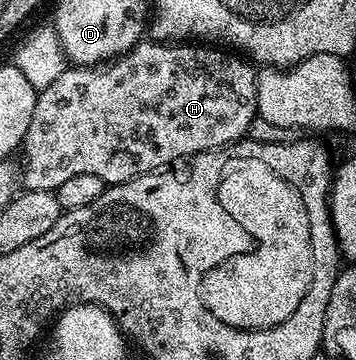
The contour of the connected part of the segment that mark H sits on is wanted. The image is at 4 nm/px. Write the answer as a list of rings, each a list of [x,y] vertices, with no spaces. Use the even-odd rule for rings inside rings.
[[[141,42],[134,45],[130,51],[117,56],[115,60],[99,66],[65,67],[64,72],[60,73],[50,86],[41,88],[36,93],[34,118],[30,118],[30,130],[26,130],[26,138],[22,145],[24,168],[22,164],[20,184],[30,192],[34,190],[56,192],[63,184],[70,183],[75,176],[97,176],[102,182],[101,185],[111,186],[130,182],[135,176],[147,176],[150,172],[167,169],[171,165],[168,164],[171,160],[180,160],[183,156],[191,158],[197,152],[214,152],[226,148],[248,136],[250,122],[258,115],[256,73],[257,69],[243,55],[233,54],[220,46],[201,46],[196,42]]]

